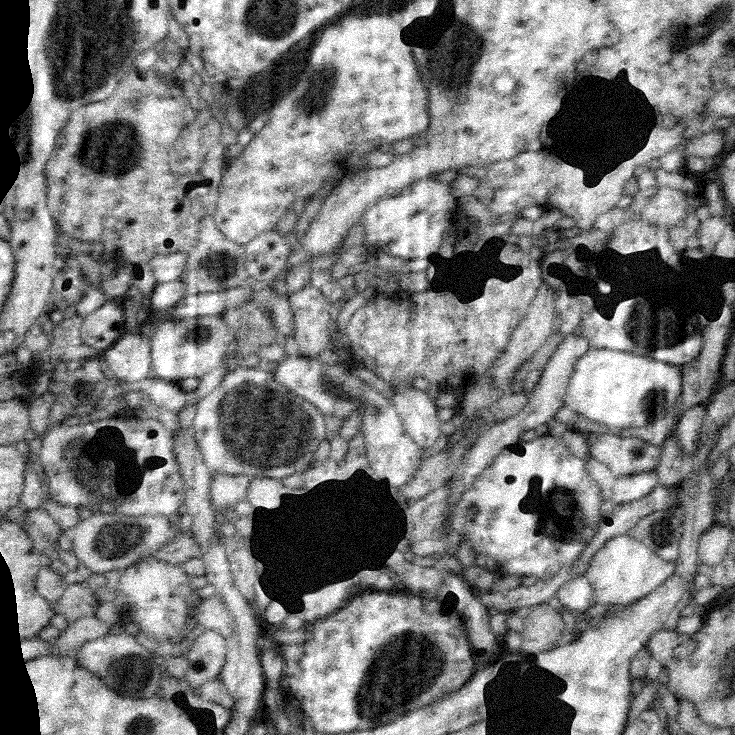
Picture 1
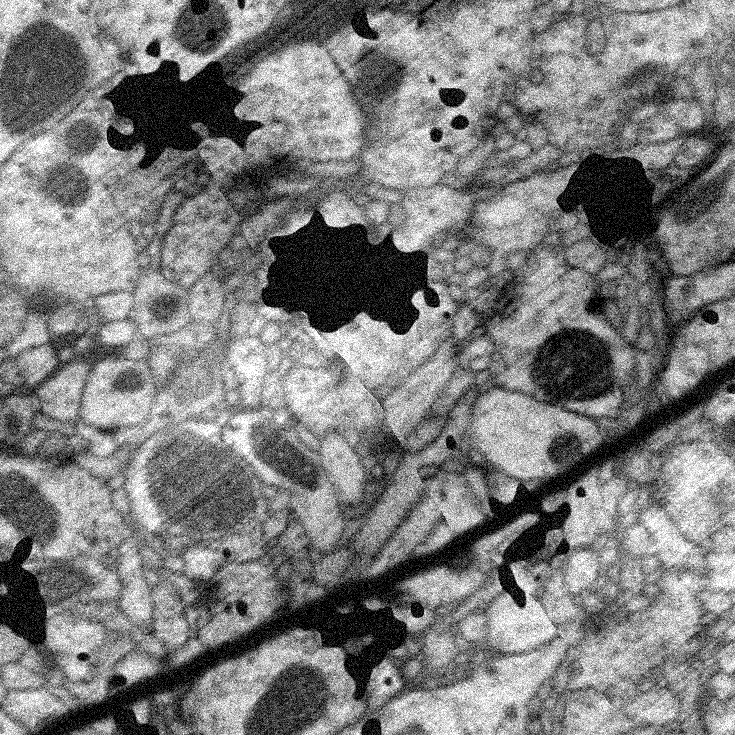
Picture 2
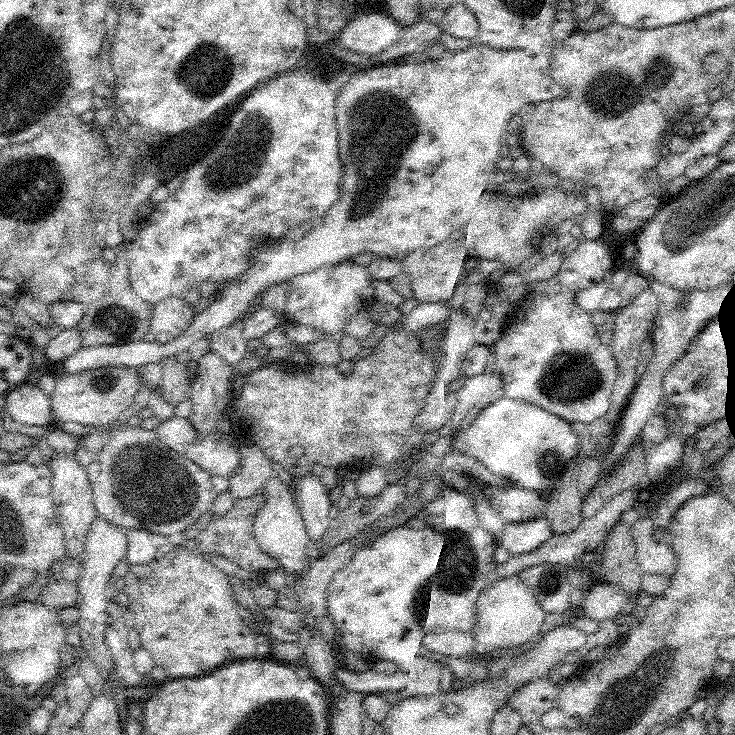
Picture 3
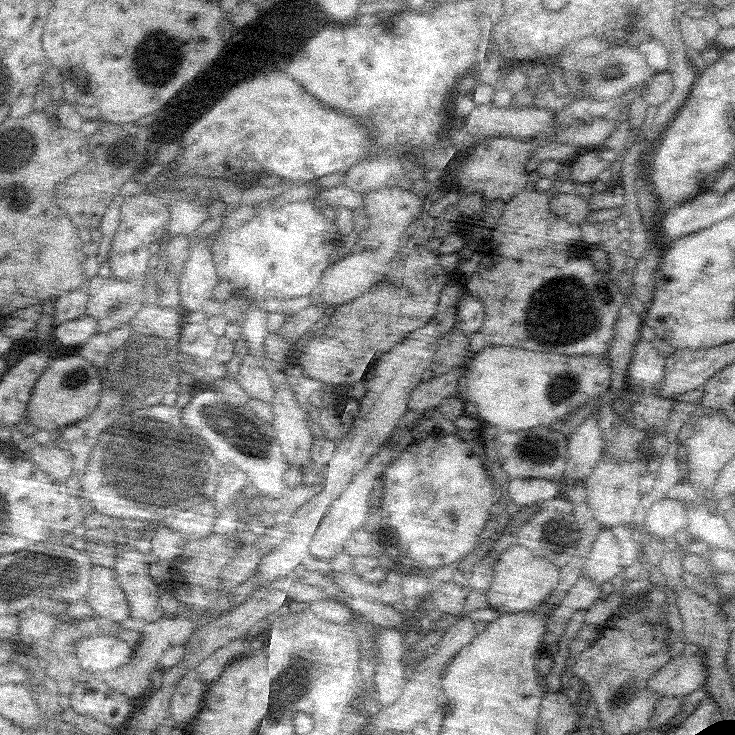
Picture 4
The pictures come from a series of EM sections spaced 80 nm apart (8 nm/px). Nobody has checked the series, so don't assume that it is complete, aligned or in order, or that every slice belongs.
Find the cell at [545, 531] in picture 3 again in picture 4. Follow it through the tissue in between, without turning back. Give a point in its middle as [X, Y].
[524, 492]

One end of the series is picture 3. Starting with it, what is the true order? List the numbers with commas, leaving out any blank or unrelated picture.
3, 1, 2, 4

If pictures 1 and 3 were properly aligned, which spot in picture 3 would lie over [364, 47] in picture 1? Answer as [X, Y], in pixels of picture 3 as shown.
[295, 117]

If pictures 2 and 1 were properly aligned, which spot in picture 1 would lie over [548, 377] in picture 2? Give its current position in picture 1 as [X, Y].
[638, 330]

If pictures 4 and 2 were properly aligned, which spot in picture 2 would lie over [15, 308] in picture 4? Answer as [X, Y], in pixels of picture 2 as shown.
[67, 300]

